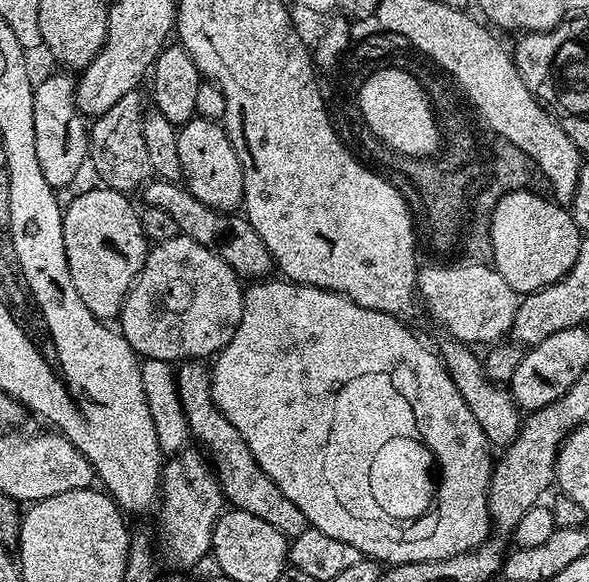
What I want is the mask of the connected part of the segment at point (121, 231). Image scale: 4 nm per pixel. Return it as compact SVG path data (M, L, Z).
M97 188L84 190L79 197L71 199L70 206L65 206L62 230L76 295L84 299L84 307L94 317L106 323L111 320L109 317L117 318L121 314L122 303L146 262L148 242L139 210L134 210L131 198L120 191Z

